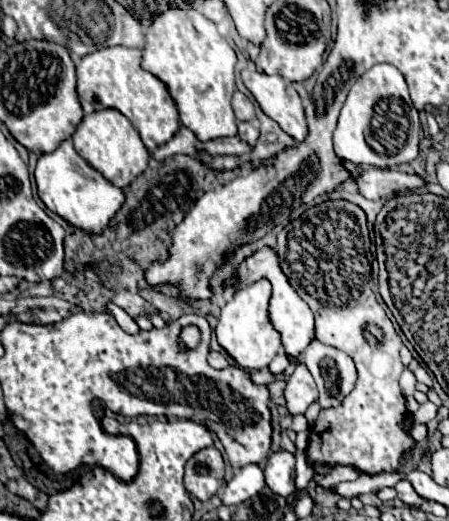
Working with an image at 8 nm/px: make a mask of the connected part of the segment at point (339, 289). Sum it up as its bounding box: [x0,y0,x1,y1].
[285,200,415,474]

